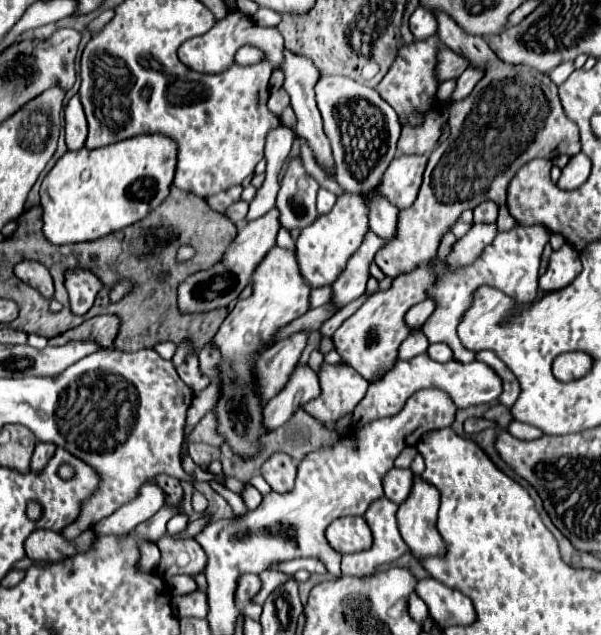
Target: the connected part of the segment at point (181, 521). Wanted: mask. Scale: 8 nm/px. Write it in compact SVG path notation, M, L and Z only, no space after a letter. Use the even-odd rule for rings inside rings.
M179 513L179 515L175 515L175 517L167 523L167 531L169 531L171 535L179 535L179 533L183 533L183 531L187 529L187 525L189 525L189 517L187 517L185 513Z

